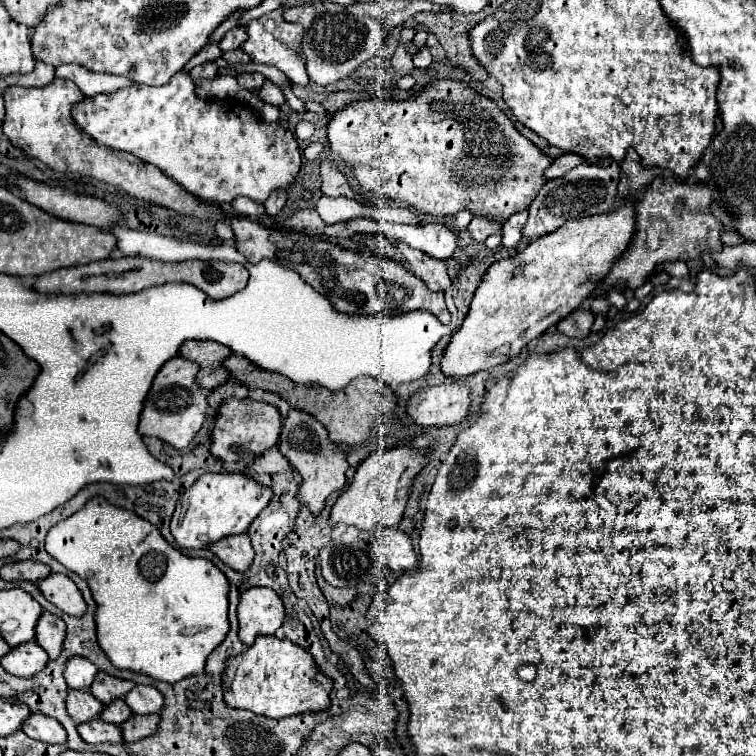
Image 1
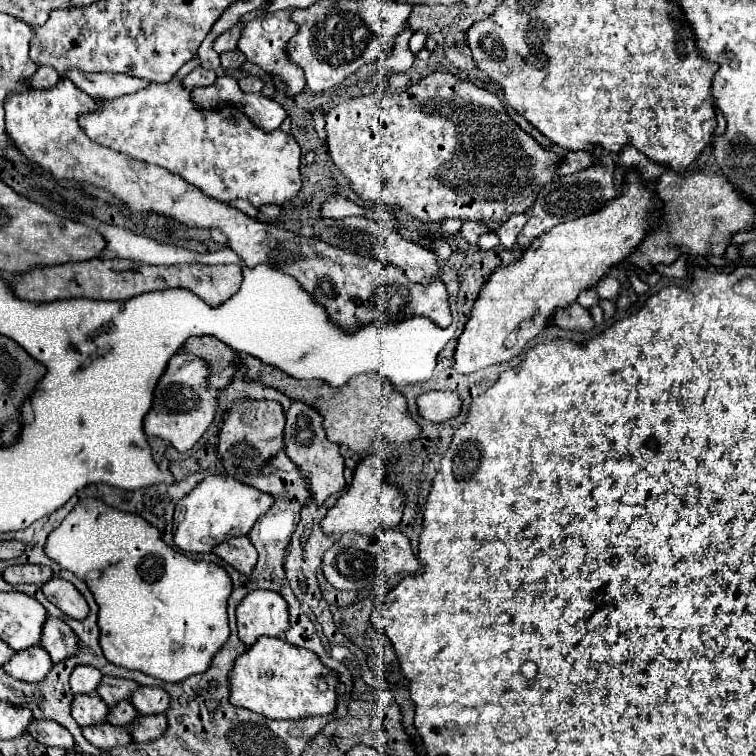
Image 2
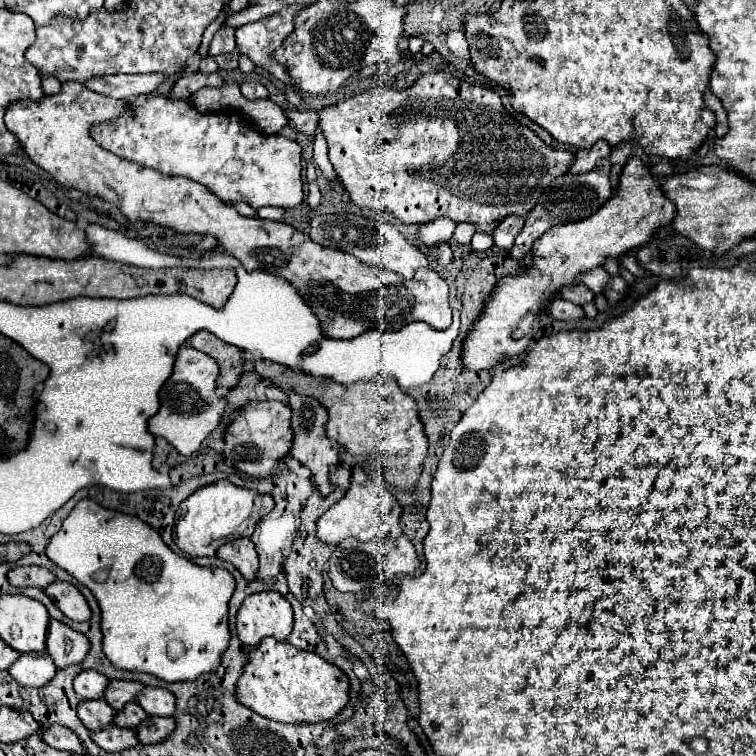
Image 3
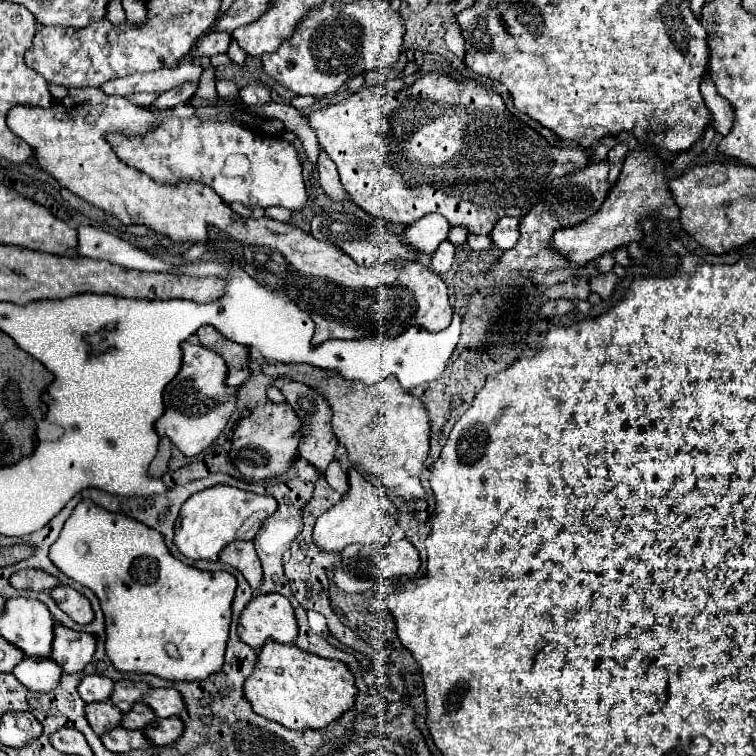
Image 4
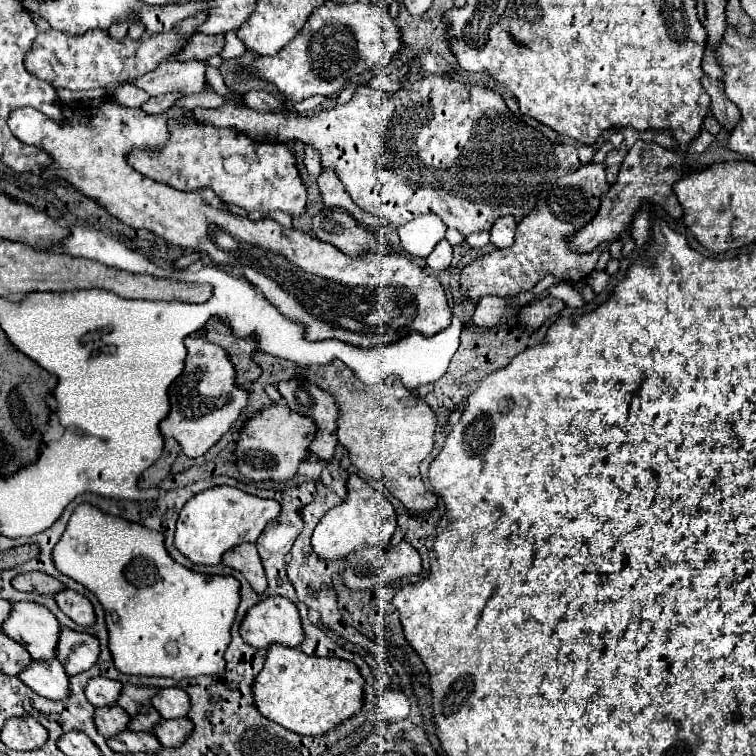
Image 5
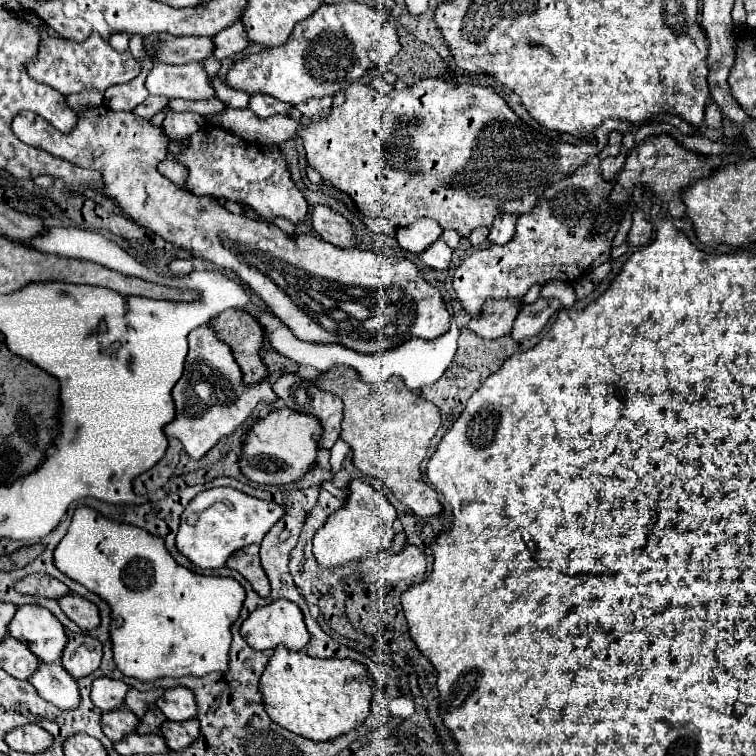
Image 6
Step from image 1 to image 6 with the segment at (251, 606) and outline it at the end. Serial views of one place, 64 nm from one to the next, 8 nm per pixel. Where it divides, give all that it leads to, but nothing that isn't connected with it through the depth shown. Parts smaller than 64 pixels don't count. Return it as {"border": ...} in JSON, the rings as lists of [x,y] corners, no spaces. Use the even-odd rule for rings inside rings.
{"border":[[[274,600],[254,610],[244,620],[240,634],[254,650],[272,650],[278,644],[302,650],[310,640],[302,612],[290,600]]]}

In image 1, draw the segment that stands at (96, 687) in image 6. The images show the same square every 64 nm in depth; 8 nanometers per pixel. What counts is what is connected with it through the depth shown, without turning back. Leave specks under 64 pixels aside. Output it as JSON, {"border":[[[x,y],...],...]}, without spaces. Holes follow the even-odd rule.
{"border":[[[72,656],[66,662],[64,678],[66,678],[68,688],[72,688],[72,690],[88,690],[90,682],[94,682],[96,672],[98,672],[98,668],[88,658]]]}

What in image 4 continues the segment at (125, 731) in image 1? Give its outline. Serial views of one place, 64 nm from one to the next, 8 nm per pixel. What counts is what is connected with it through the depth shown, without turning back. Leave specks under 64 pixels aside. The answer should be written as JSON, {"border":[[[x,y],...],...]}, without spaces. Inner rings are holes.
{"border":[[[172,716],[172,718],[154,718],[154,722],[150,722],[144,728],[144,736],[150,742],[154,742],[156,746],[170,744],[170,742],[178,740],[180,734],[182,734],[182,720],[178,716]]]}

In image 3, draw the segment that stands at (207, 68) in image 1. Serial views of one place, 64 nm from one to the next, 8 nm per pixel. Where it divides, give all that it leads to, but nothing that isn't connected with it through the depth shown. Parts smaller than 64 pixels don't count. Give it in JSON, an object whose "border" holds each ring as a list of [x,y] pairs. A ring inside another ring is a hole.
{"border":[[[196,72],[192,76],[182,76],[176,86],[172,88],[172,96],[174,98],[190,98],[190,94],[194,90],[200,90],[204,86],[220,86],[222,78],[218,72],[214,74],[204,74],[204,72]]]}

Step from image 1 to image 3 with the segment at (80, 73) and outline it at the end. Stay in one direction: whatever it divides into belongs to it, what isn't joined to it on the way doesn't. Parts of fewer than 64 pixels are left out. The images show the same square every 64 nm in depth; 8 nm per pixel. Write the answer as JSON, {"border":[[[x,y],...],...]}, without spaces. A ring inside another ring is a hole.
{"border":[[[112,74],[104,78],[90,78],[84,82],[84,86],[96,94],[104,94],[108,98],[120,98],[130,100],[138,94],[154,92],[162,82],[168,78],[162,78],[160,74]]]}

